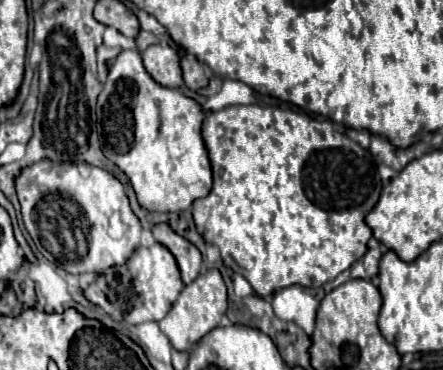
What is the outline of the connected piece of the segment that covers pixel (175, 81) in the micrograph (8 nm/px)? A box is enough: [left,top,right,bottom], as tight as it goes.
[142,44,184,88]

